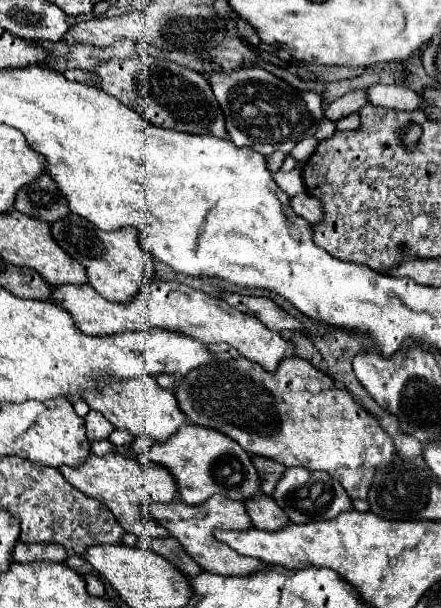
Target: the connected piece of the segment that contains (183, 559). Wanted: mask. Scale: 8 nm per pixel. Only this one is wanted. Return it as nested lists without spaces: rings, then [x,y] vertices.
[[[165,537],[165,539],[139,539],[139,547],[147,549],[147,551],[155,551],[157,555],[165,557],[167,561],[171,561],[183,575],[199,575],[203,569],[183,551],[183,547],[173,539],[173,537]]]

